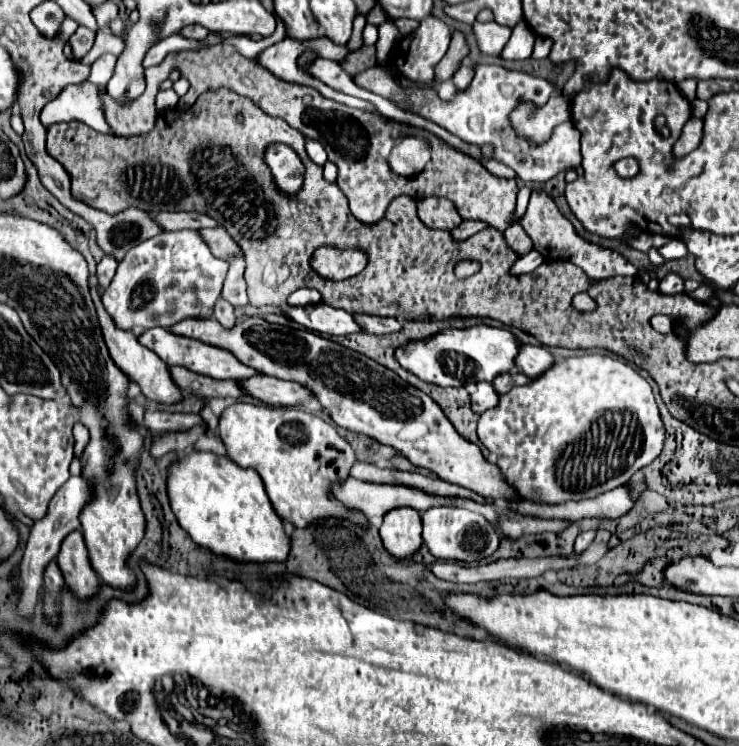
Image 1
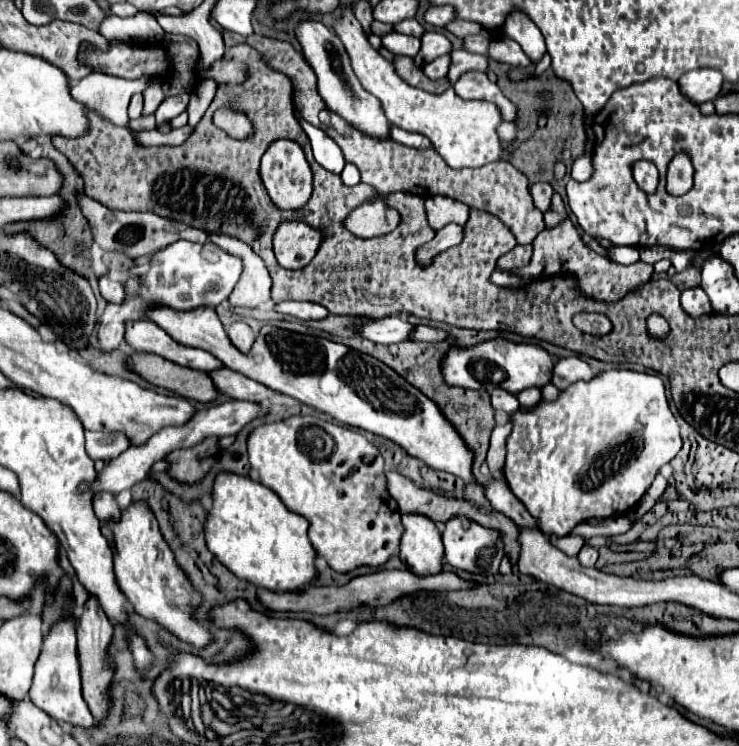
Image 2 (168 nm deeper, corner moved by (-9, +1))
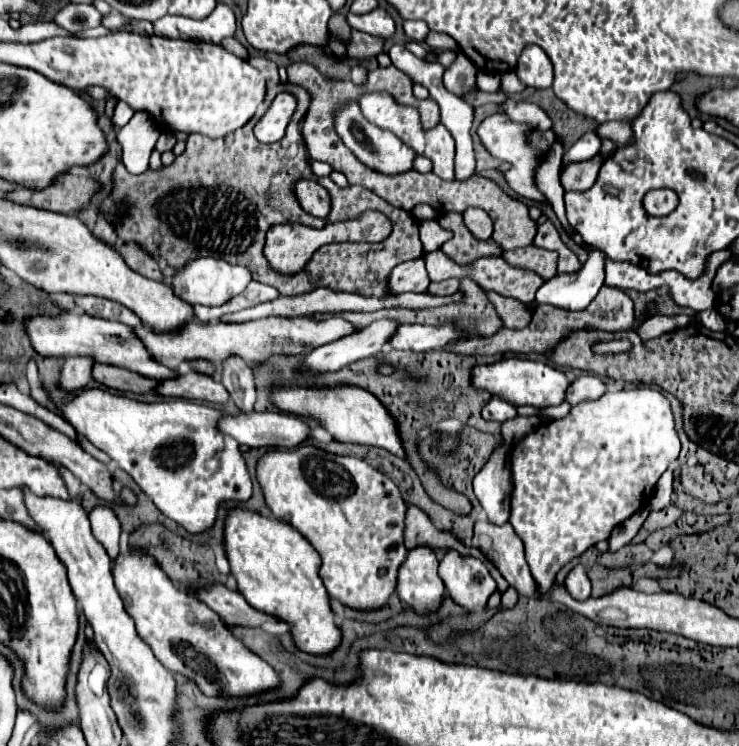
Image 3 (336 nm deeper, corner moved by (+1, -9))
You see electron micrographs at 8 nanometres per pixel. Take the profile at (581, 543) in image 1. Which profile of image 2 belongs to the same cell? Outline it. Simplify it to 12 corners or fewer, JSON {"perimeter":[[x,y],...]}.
{"perimeter":[[590,544],[580,550],[582,566],[592,566],[598,560],[598,550]]}

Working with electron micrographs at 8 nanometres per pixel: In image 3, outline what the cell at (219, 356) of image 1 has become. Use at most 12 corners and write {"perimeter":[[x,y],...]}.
{"perimeter":[[86,314],[32,318],[44,356],[92,356],[156,380],[178,376],[148,356],[134,328]]}

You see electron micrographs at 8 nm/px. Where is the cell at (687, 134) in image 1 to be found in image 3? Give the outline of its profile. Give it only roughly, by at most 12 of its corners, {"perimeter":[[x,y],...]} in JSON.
{"perimeter":[[650,190],[644,208],[652,216],[666,216],[678,206],[674,190]]}

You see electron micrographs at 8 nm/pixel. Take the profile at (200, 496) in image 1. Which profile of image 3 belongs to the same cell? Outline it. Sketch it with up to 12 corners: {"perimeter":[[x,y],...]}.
{"perimeter":[[228,508],[224,550],[248,604],[300,650],[340,644],[320,556],[288,520]]}

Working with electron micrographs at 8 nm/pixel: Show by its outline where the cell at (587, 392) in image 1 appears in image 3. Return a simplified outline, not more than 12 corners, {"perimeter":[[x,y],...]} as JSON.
{"perimeter":[[654,388],[604,392],[510,450],[538,590],[678,458]]}

